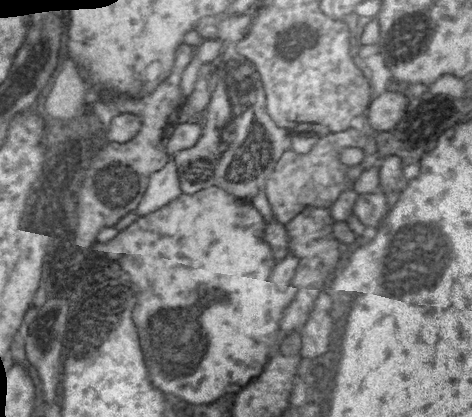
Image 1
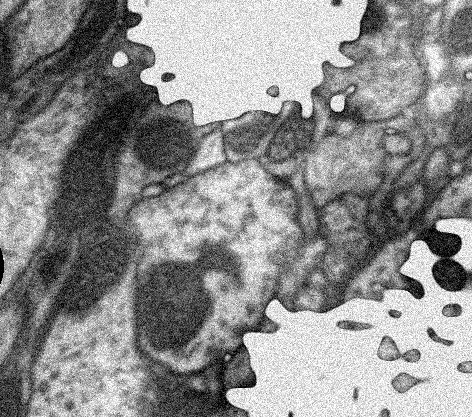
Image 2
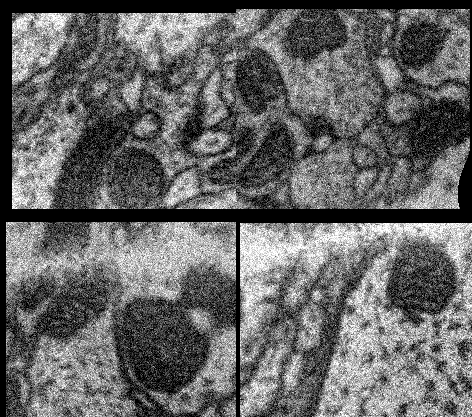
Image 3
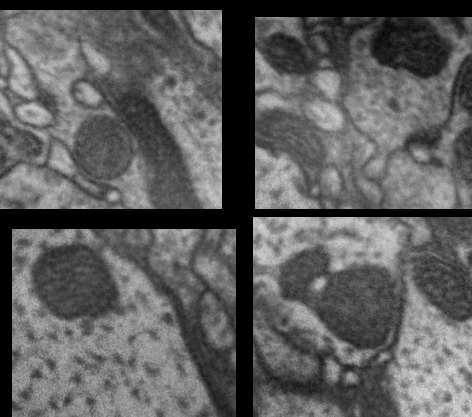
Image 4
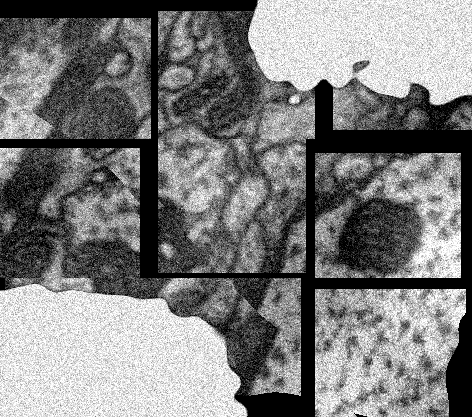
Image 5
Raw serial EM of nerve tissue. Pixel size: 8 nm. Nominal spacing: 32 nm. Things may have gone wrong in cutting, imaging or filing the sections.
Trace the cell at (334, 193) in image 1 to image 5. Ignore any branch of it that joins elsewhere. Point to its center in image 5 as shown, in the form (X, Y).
(290, 129)

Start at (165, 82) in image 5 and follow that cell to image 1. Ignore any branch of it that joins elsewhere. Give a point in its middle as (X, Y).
(186, 136)

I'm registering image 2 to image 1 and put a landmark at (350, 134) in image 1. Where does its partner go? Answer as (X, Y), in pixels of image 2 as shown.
(398, 123)

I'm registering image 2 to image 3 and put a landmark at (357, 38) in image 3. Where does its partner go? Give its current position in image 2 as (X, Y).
(403, 24)

